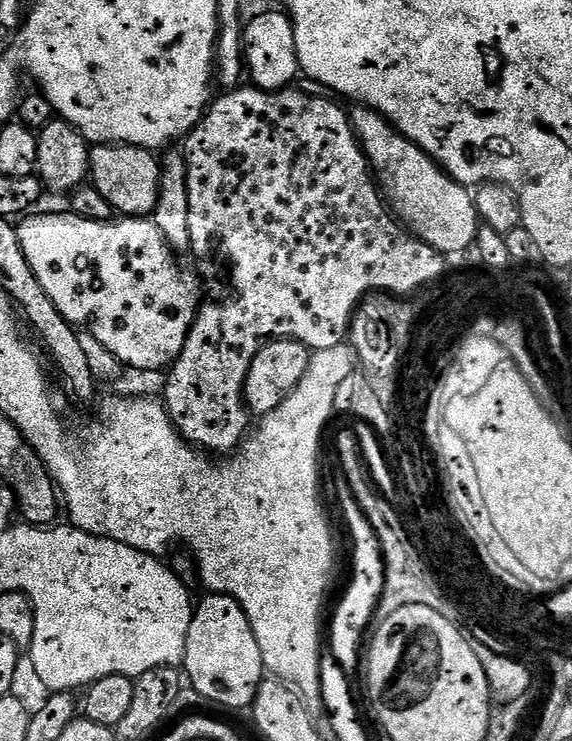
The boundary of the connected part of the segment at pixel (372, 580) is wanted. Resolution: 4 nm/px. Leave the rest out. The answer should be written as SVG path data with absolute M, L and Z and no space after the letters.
M345 494L340 504L344 507L344 520L348 523L349 534L352 535L352 581L349 582L344 597L337 602L336 613L332 616L330 654L348 676L349 681L356 682L356 679L359 676L361 679L362 676L362 649L366 644L366 633L373 623L372 615L380 608L380 598L384 595L384 550L355 496Z

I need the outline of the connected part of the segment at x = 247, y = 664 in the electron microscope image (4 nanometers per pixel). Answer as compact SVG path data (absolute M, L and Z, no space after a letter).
M216 593L205 597L193 611L183 662L185 675L202 697L232 710L249 709L266 674L257 638L236 599Z

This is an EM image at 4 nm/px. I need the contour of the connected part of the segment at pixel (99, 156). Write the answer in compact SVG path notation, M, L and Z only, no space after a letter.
M102 144L91 149L88 157L90 169L90 184L110 202L113 213L124 218L148 218L156 208L158 202L158 190L160 189L160 169L162 167L159 159L155 160L153 153L147 148L136 148L132 144Z

